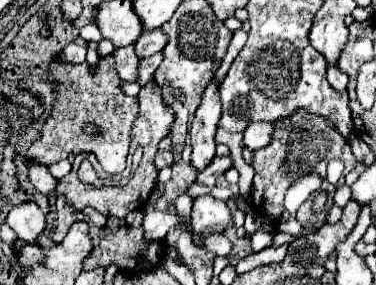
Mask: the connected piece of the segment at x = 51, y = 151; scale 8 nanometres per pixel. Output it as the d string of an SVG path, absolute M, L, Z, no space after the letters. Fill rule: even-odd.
M113 56L99 58L95 72L87 62L51 62L49 64L49 82L55 86L55 102L49 118L43 124L43 130L27 150L27 158L39 164L53 164L67 158L71 152L95 152L99 164L109 174L121 174L125 170L127 150L129 150L129 130L133 118L137 116L137 98L127 96L121 90L121 78L117 76ZM93 124L97 136L87 134L85 126Z

